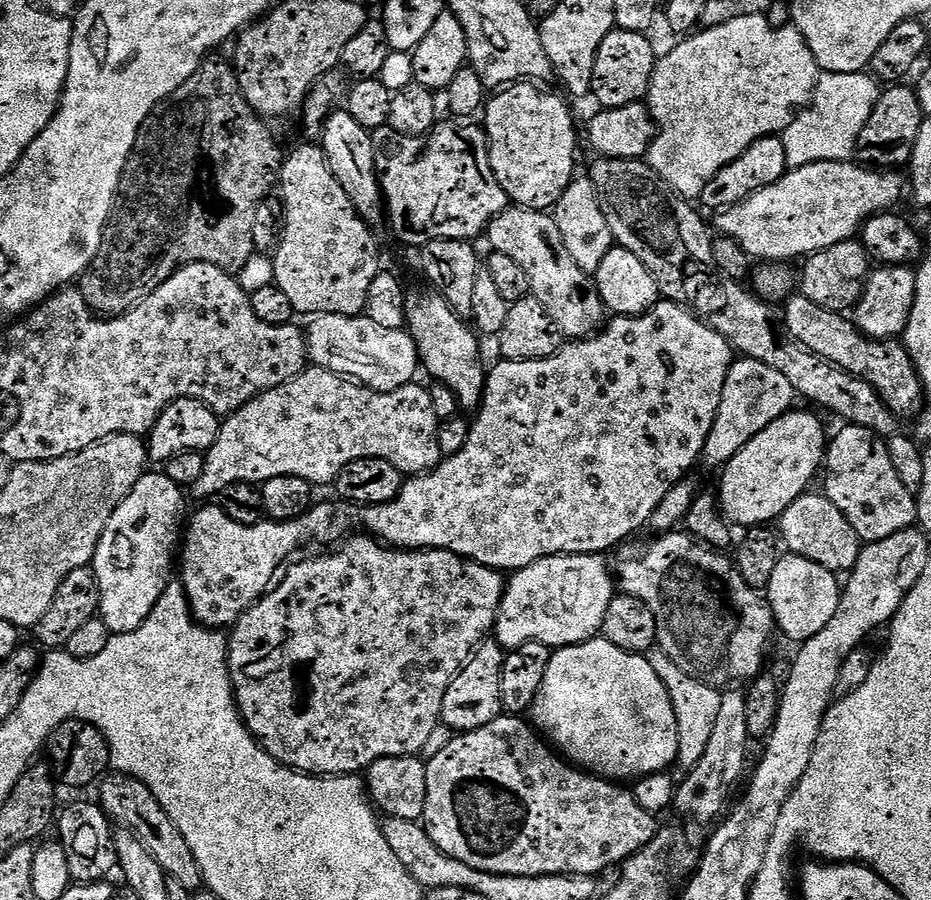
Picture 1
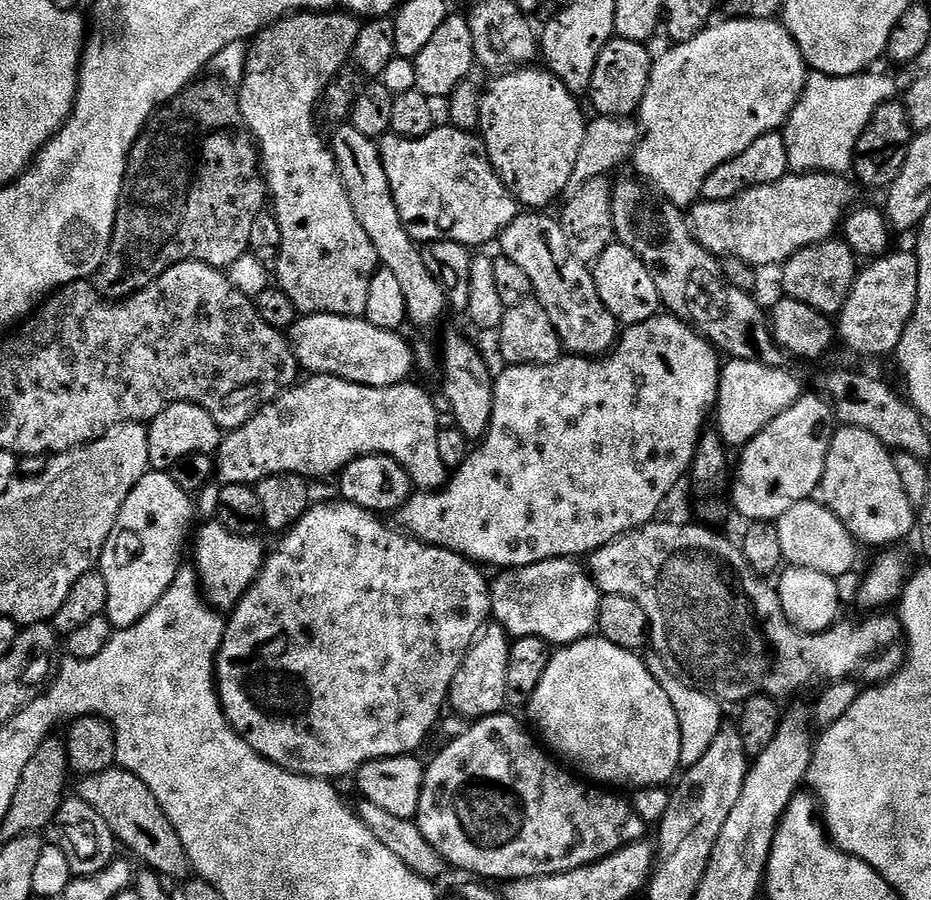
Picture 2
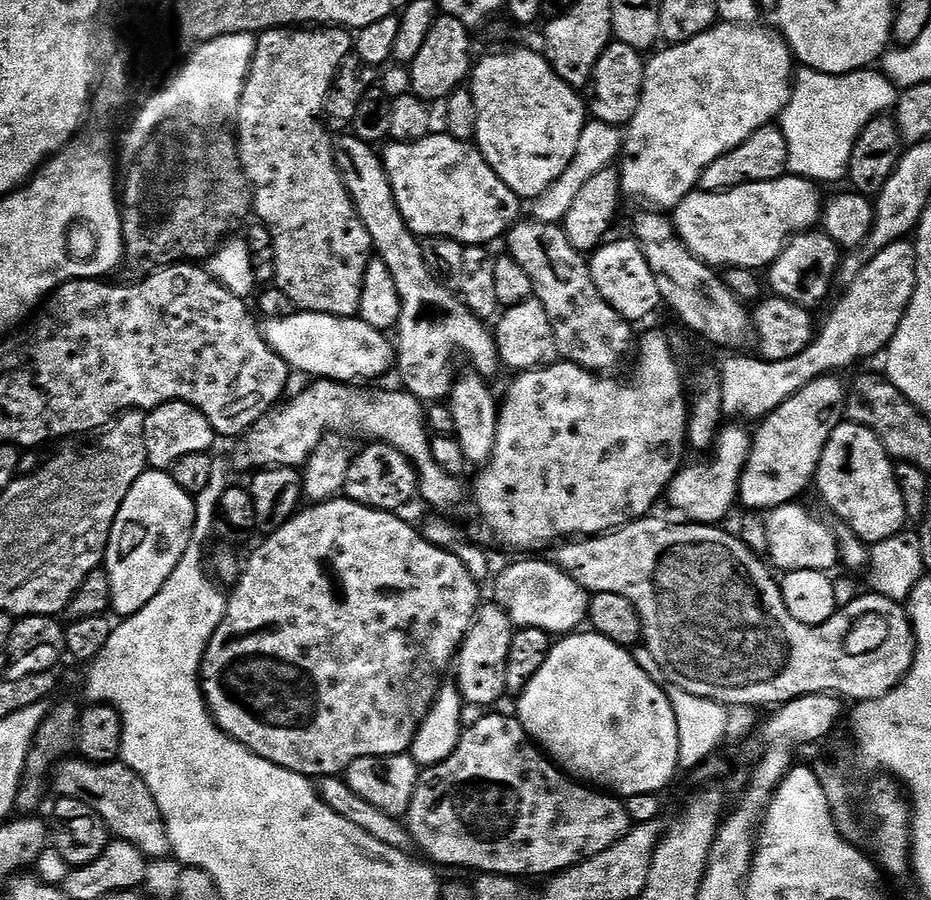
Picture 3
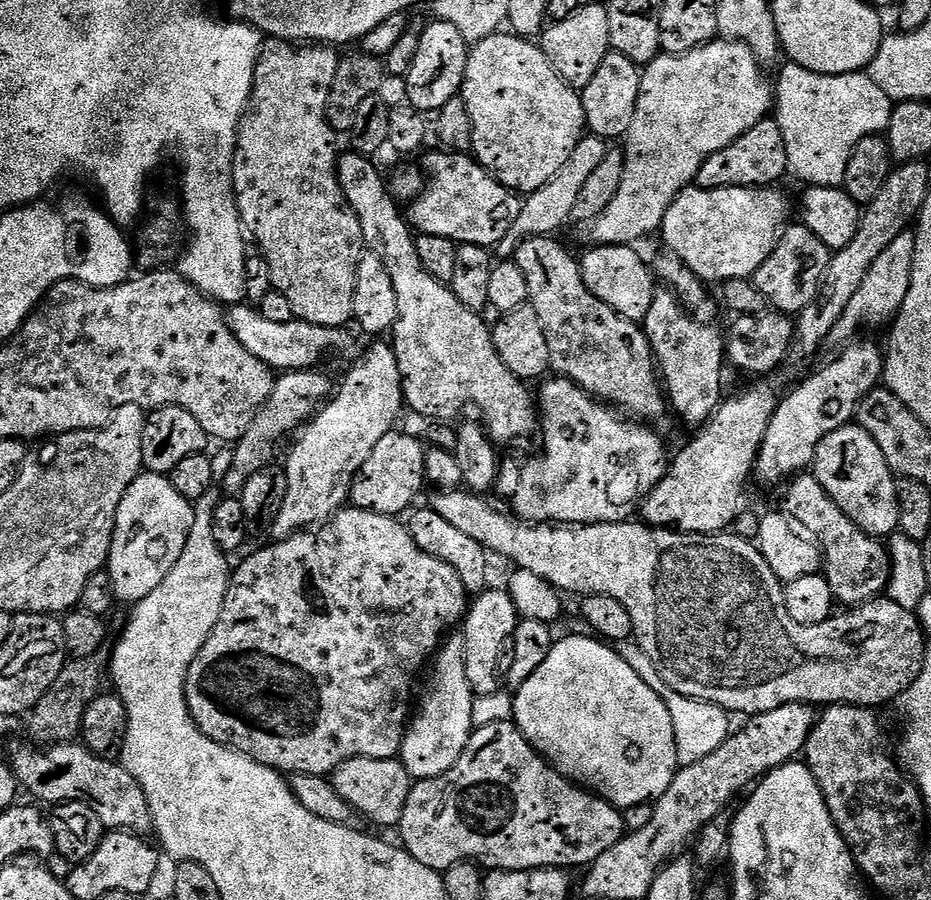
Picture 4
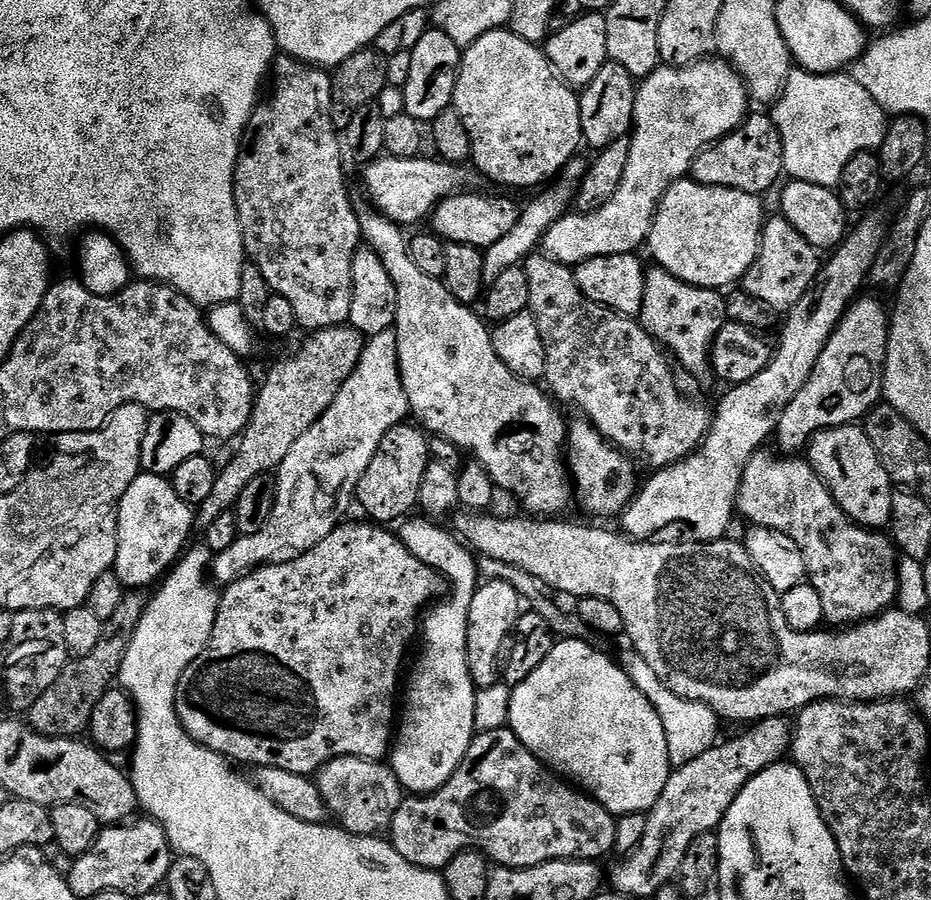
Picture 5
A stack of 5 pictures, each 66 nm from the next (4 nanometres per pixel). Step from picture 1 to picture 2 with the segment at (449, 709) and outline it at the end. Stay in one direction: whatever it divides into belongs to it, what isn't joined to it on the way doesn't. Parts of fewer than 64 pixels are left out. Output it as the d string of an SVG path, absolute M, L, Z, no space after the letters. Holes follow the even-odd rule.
M489 622L481 628L470 650L454 674L454 682L448 691L448 704L457 716L465 716L472 721L485 720L488 716L499 716L508 704L506 677L510 674L510 650L512 640L507 630L495 622Z

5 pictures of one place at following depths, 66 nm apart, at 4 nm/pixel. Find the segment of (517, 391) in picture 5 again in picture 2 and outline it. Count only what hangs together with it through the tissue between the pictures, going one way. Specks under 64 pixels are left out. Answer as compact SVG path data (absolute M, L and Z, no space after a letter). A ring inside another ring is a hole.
M344 122L330 136L330 147L358 223L362 225L362 230L366 230L370 242L374 242L374 250L378 250L382 267L394 273L402 295L406 298L408 320L420 328L428 328L431 324L438 323L440 315L446 312L444 291L442 286L438 286L438 282L434 282L430 270L426 270L426 262L422 262L420 253L421 245L404 229L398 206L394 202L394 194L390 190L390 182L386 178L386 170L380 157L381 149L376 148L376 145L375 139L362 134L350 122Z

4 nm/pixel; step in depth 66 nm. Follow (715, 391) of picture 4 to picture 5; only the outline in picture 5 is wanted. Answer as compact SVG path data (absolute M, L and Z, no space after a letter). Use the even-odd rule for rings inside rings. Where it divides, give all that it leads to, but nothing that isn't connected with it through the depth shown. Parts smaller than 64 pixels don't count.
M652 266L646 272L646 294L638 323L670 353L683 371L685 368L696 376L707 377L714 338L718 330L729 323L728 301L725 293L715 287L682 282L682 278L670 274L665 268Z

